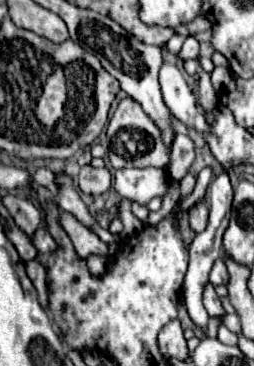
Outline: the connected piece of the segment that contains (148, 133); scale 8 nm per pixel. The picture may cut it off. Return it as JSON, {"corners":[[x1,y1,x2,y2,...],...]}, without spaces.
{"corners":[[124,97,120,99,110,123,108,123,108,159,114,169,122,167,164,167,168,163,166,145,160,139,158,127,152,119,142,111,140,103]]}

